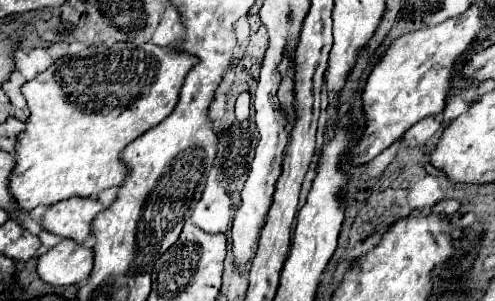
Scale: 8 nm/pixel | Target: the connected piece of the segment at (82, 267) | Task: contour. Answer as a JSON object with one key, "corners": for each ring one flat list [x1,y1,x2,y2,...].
{"corners":[[64,239,38,257,38,275,50,285,80,285,92,273,94,251,72,239]]}

